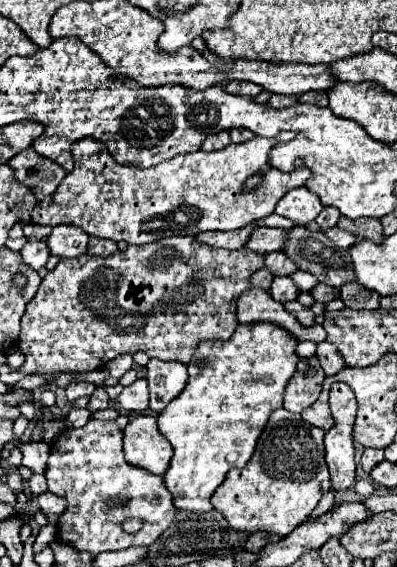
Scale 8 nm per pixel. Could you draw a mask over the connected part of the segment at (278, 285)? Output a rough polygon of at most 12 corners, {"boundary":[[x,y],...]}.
{"boundary":[[274,278],[270,294],[278,302],[296,300],[298,288],[290,278]]}

